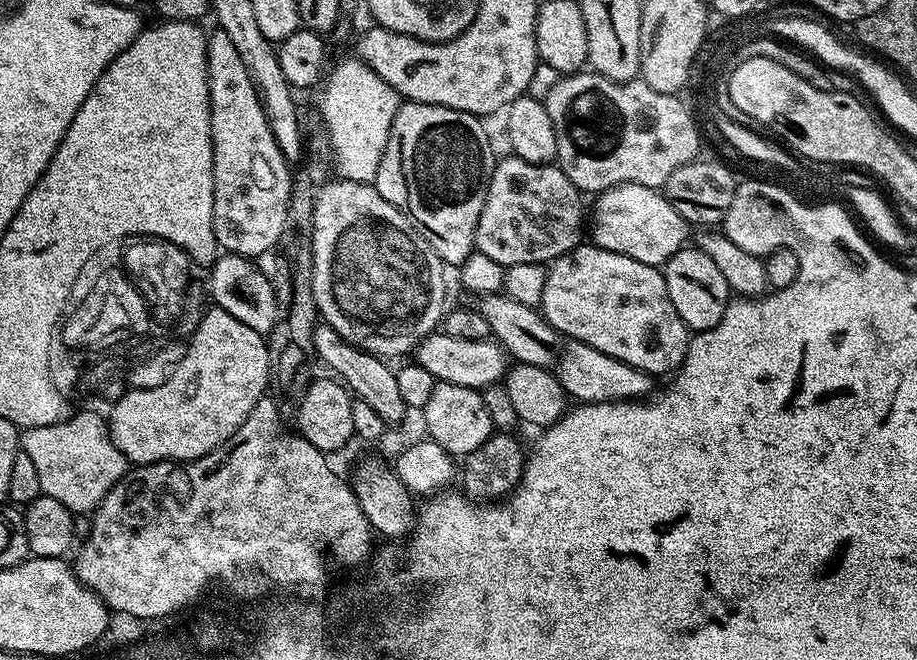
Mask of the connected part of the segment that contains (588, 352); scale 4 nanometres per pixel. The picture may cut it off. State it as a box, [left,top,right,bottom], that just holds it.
[554,340,653,404]

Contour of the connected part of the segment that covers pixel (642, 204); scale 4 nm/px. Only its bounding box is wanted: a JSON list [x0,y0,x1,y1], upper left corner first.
[590,184,672,254]

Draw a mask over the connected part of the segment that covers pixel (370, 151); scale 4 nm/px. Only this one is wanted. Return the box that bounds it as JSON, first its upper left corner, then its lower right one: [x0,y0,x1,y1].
[323,58,402,186]

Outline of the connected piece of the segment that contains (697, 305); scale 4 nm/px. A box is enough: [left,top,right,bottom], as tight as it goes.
[662,246,730,333]

